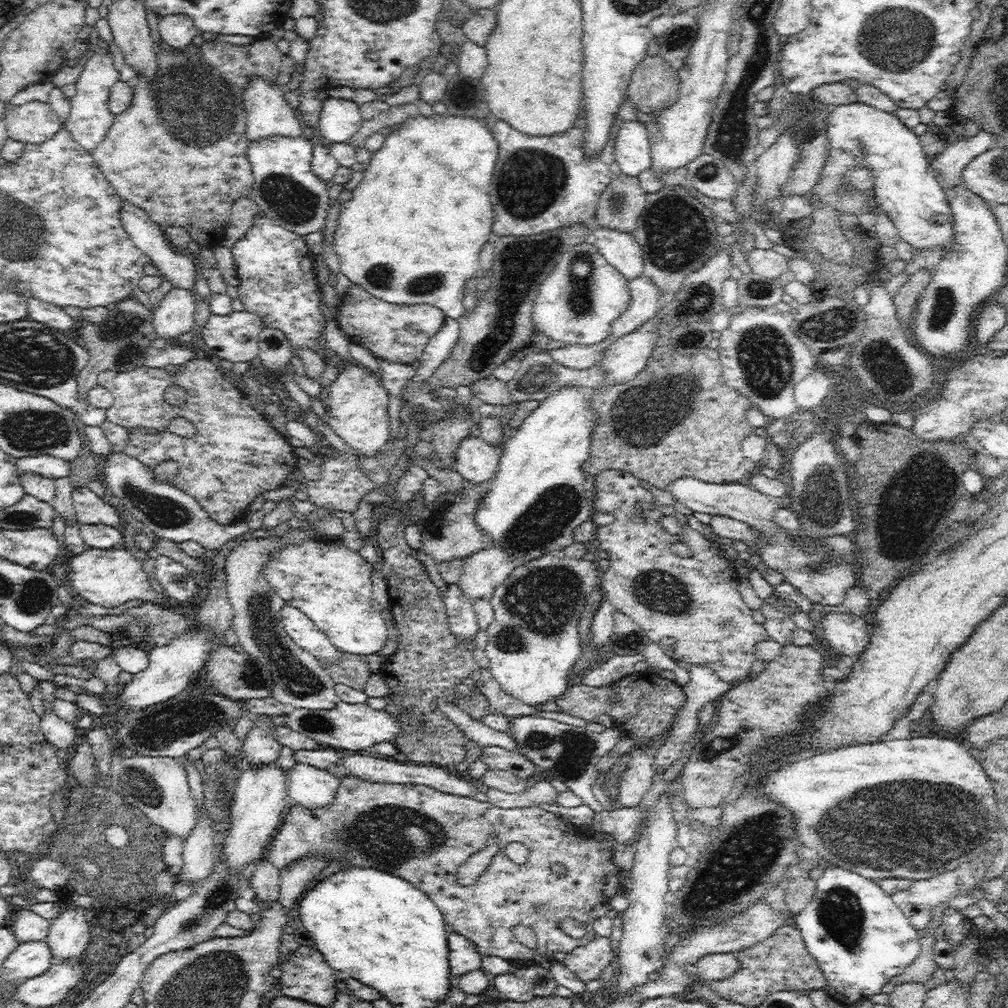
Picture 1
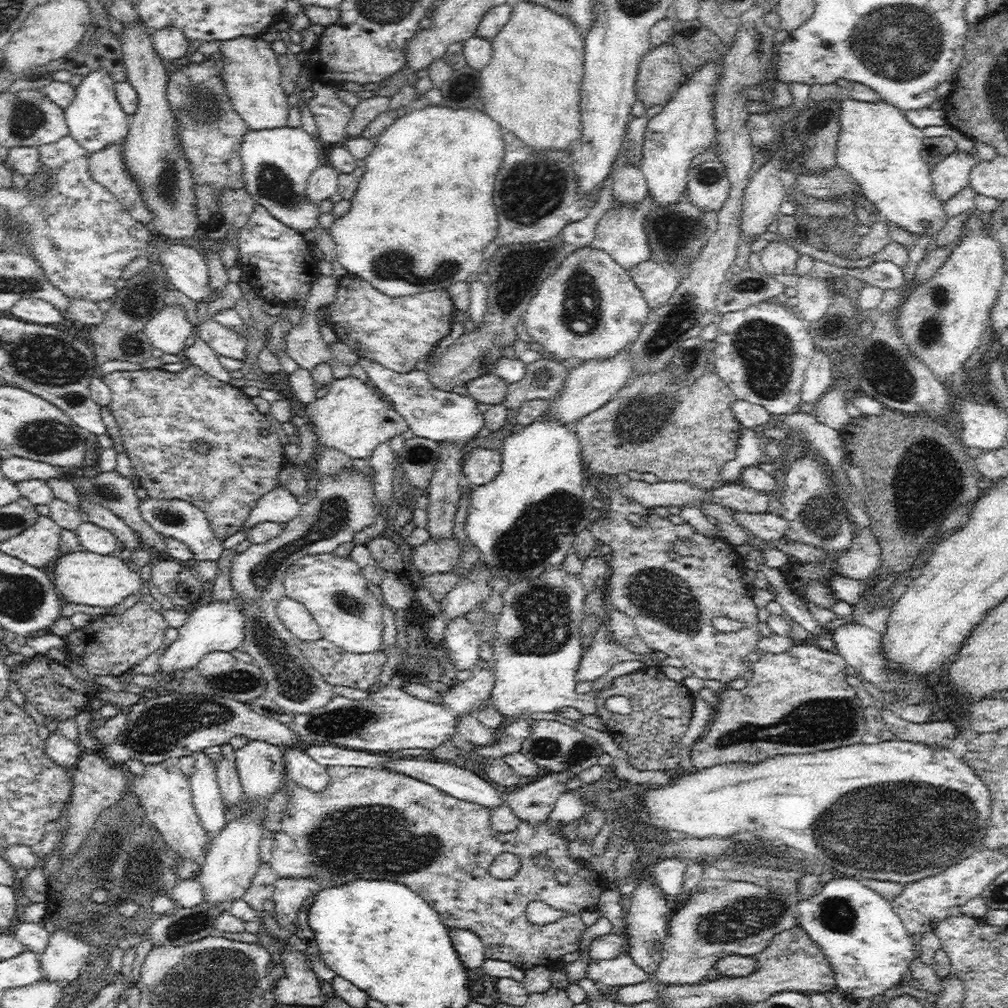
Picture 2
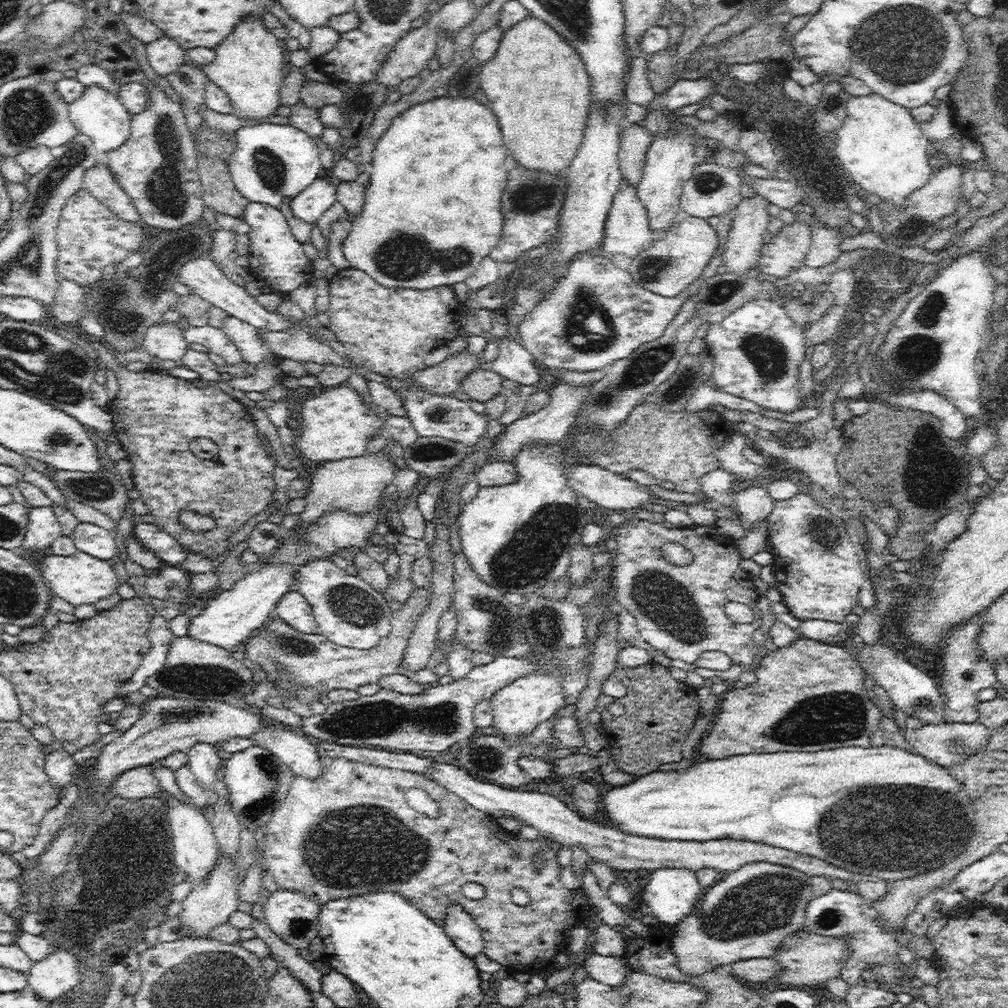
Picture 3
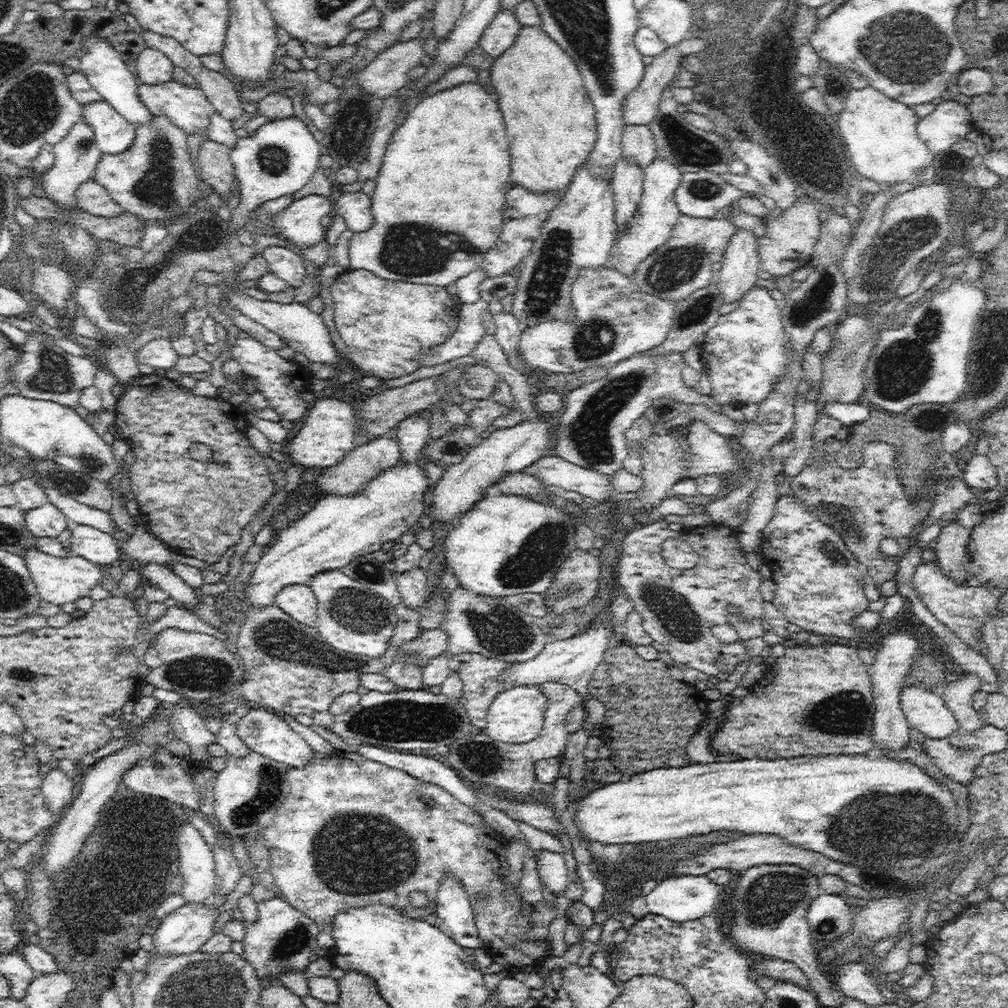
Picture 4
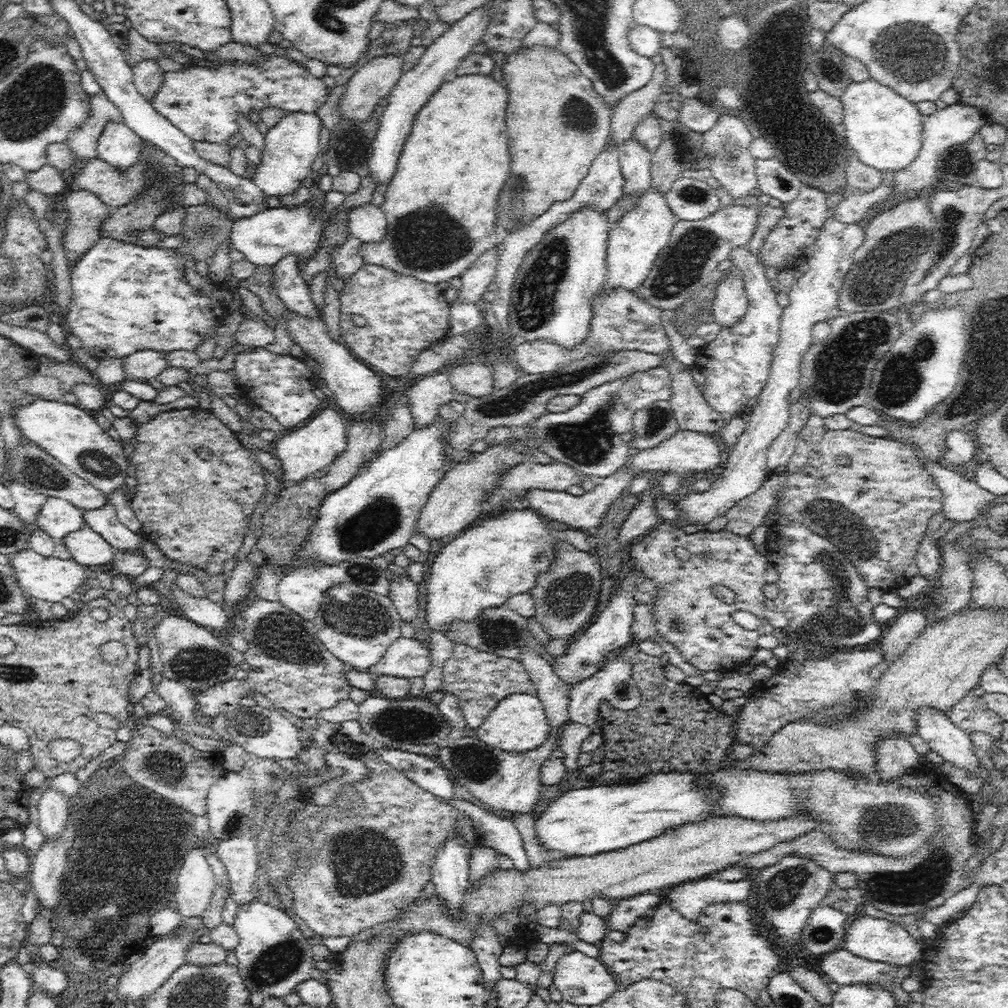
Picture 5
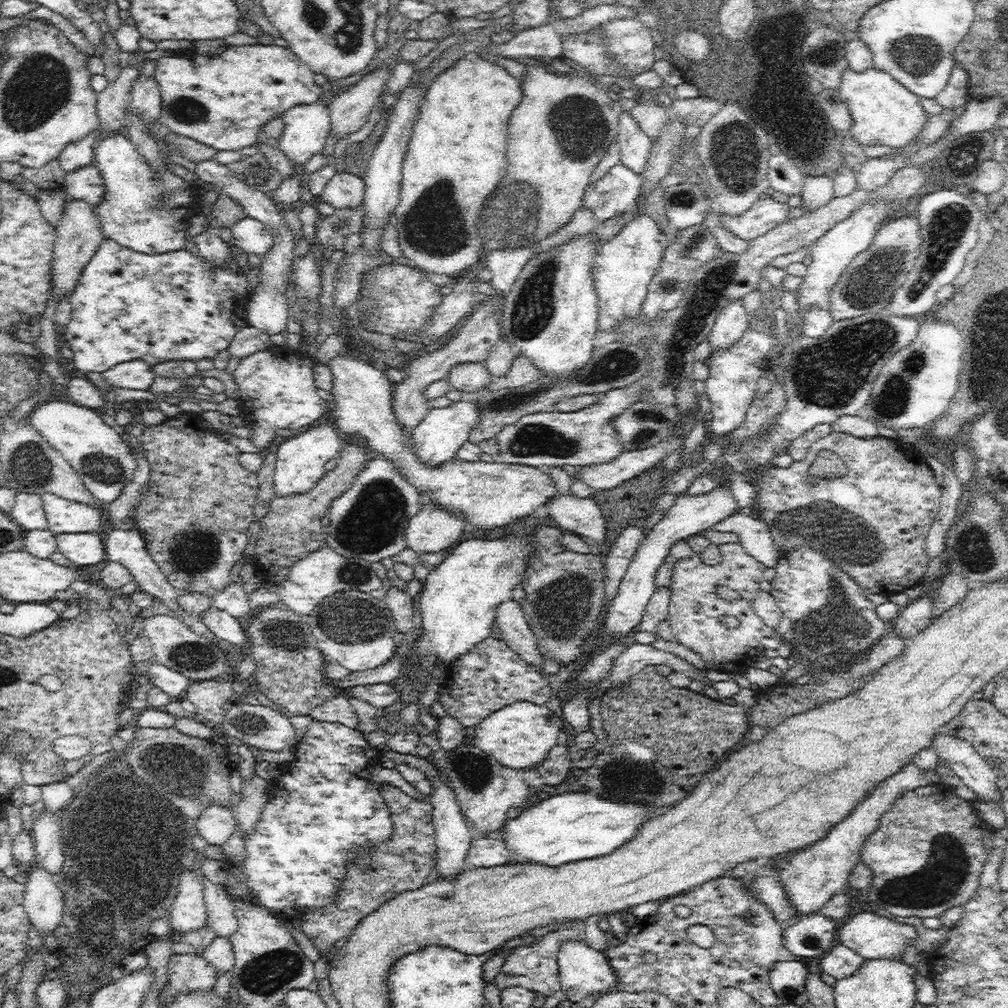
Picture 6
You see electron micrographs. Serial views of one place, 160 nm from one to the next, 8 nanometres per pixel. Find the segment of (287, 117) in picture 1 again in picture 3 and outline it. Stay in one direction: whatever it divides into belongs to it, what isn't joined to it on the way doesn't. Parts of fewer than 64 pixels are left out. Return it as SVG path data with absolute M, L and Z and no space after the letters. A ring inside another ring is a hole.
M244 17L215 48L215 59L201 69L210 82L226 92L234 114L246 120L260 120L274 115L281 105L280 85L284 78L284 54L279 39L270 33L260 17Z

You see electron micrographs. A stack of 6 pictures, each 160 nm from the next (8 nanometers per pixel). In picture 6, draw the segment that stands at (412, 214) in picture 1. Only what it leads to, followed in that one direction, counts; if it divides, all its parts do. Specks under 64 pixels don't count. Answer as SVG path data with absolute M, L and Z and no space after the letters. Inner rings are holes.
M464 57L457 60L454 66L444 70L430 84L424 94L422 106L414 123L407 153L403 160L400 198L398 198L398 206L394 210L397 216L398 224L396 230L398 231L398 242L400 243L400 247L402 247L402 256L408 259L407 262L410 266L424 270L424 274L436 273L455 277L460 271L471 270L474 266L483 262L484 252L481 250L482 241L478 234L476 220L478 220L478 214L483 210L482 206L484 206L484 200L488 198L488 194L492 194L496 190L496 184L506 176L506 130L508 128L504 128L504 126L508 126L510 114L520 104L522 98L523 91L520 79L510 75L506 69L500 65L496 65L490 59L484 59L482 57L476 57L474 60Z

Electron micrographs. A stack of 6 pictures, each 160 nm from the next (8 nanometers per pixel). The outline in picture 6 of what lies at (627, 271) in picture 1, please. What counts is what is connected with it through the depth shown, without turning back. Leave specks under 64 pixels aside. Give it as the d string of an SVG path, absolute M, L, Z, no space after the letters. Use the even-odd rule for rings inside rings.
M628 111L619 116L617 128L617 143L620 147L621 162L642 175L648 162L653 139L642 132L636 119Z

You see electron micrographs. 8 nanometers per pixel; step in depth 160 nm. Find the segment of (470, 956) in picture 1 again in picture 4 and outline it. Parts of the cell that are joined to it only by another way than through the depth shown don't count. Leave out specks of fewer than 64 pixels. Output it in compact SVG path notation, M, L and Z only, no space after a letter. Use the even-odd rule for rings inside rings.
M448 873L441 880L434 914L437 927L452 936L459 945L472 949L483 946L471 903L456 875Z

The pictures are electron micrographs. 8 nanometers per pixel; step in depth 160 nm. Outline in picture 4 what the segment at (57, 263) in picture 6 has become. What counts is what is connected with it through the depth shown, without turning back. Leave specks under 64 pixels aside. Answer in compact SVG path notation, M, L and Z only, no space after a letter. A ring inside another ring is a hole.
M91 179L83 182L75 192L74 202L83 211L106 218L123 213L121 206L100 183Z

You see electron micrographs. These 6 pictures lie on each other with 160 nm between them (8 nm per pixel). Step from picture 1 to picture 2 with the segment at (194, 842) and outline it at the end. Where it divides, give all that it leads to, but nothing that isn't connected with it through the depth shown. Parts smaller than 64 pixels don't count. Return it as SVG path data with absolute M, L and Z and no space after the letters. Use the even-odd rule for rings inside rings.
M203 751L191 756L194 757L194 772L189 776L193 806L202 829L212 840L220 835L229 819L217 784L217 767Z

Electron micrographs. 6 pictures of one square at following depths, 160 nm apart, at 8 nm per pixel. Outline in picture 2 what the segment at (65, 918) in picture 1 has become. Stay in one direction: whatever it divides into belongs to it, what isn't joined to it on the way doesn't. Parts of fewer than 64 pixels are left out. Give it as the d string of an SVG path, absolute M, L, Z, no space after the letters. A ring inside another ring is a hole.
M63 928L54 931L50 934L48 946L40 954L43 978L64 983L76 980L82 966L88 962L89 954L90 947L73 932L66 932Z

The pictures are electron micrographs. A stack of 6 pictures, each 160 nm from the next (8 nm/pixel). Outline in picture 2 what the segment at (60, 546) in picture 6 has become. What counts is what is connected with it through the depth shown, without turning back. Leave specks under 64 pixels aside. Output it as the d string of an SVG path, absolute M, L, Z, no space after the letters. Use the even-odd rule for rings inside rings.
M88 520L83 521L76 529L79 543L90 552L110 555L118 548L117 536L107 528L102 528Z

